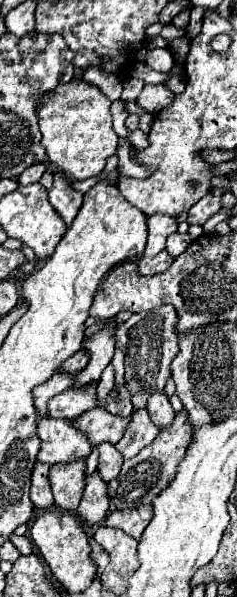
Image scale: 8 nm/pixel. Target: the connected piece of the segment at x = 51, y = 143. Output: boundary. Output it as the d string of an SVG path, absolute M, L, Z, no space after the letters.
M76 79L60 85L58 91L38 109L38 119L42 145L50 163L70 181L100 175L106 159L116 153L118 135L112 129L110 99L96 85Z

